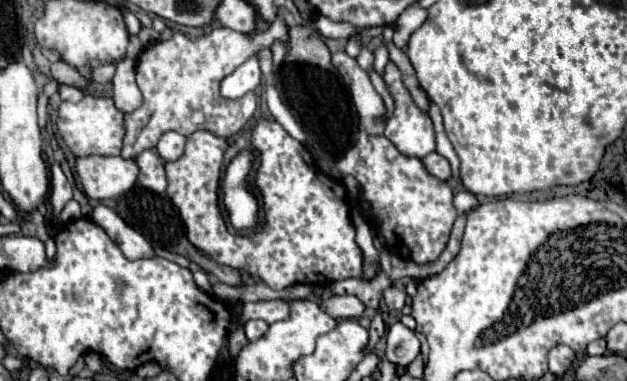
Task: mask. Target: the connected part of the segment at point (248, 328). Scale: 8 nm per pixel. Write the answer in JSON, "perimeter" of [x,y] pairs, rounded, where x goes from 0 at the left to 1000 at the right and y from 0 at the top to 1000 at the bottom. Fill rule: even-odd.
{"perimeter":[[[400,837],[400,843],[394,843],[388,858],[391,858],[391,879],[394,879],[397,895],[413,890],[413,885],[429,864],[429,853],[426,853],[423,843],[416,843],[416,837]]]}

